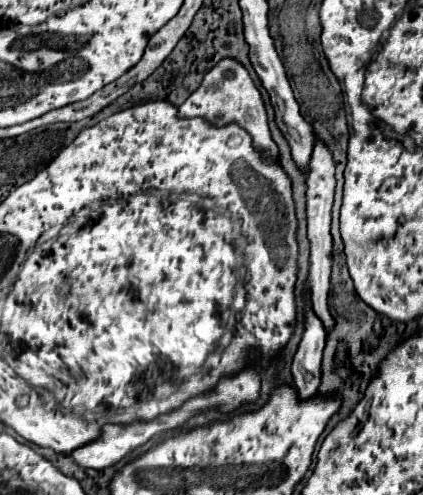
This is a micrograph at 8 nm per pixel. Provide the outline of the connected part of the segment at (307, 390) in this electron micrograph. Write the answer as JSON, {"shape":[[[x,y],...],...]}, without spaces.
{"shape":[[[307,302],[305,310],[305,334],[299,344],[299,350],[293,358],[293,378],[297,386],[297,394],[301,400],[309,400],[317,394],[321,384],[321,358],[325,348],[325,328],[321,320],[313,316],[311,302]]]}

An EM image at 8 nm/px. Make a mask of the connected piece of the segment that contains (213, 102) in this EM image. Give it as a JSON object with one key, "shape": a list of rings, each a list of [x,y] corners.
{"shape":[[[223,58],[205,74],[201,86],[179,106],[179,114],[181,118],[203,116],[203,118],[209,118],[209,122],[217,122],[217,124],[239,122],[241,128],[249,130],[259,150],[269,150],[269,154],[277,154],[277,144],[271,140],[271,134],[269,134],[267,114],[265,114],[261,94],[253,84],[249,72],[233,58]]]}

